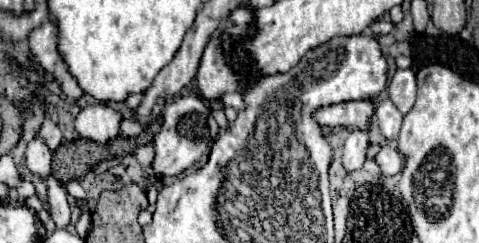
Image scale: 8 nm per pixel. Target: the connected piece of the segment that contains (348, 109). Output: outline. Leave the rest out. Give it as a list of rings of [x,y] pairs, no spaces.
[[[352,100],[352,102],[342,102],[334,104],[328,108],[320,108],[316,112],[316,122],[320,126],[344,126],[350,130],[368,130],[370,128],[370,118],[374,114],[374,100]]]

